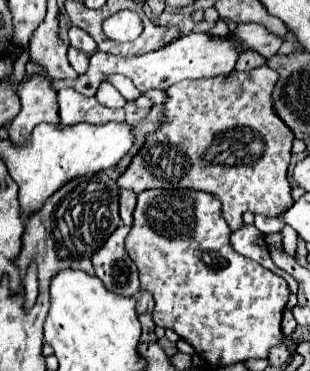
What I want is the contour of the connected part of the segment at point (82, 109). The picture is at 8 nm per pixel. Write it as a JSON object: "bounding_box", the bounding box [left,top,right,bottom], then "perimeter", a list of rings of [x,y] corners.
{"bounding_box":[57,87,125,125],"perimeter":[[[71,87],[59,89],[57,97],[59,97],[59,117],[63,125],[75,125],[81,121],[105,123],[125,119],[125,109],[107,109],[99,105],[95,97],[83,97]]]}

